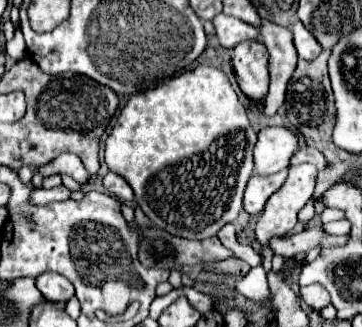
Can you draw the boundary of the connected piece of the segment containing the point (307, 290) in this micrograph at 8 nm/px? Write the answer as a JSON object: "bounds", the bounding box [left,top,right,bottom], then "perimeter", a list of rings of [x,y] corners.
{"bounds":[300,283,330,311],"perimeter":[[[318,283],[314,285],[308,285],[308,287],[302,287],[300,289],[300,295],[304,299],[304,303],[312,309],[312,311],[322,311],[326,305],[330,305],[330,295],[326,293],[326,289]]]}

